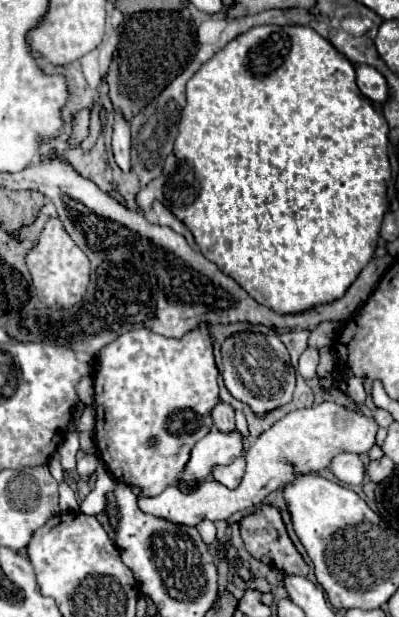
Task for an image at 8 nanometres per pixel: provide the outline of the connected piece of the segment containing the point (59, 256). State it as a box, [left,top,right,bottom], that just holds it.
[27,218,89,308]

